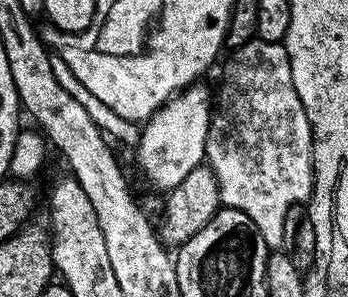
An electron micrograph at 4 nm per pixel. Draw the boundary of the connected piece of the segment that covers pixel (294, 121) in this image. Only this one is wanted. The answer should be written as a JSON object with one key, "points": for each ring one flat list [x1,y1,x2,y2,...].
{"points":[[251,40,243,47,232,50,228,54,229,62,225,65,225,70,221,73,221,86,215,89,215,100,213,101,213,118,209,124,209,134,207,135,207,147,205,148,205,161,210,169,213,170,213,178,219,183,219,195,221,204,224,208,243,211,251,223,263,235,266,245,270,250,277,251,285,243,285,220,287,211,296,205,305,205,309,198,313,196,313,132,307,119,307,111,303,111,303,103,295,91,295,83,291,79,291,63,285,50,284,44,280,41,267,43,266,41]]}

